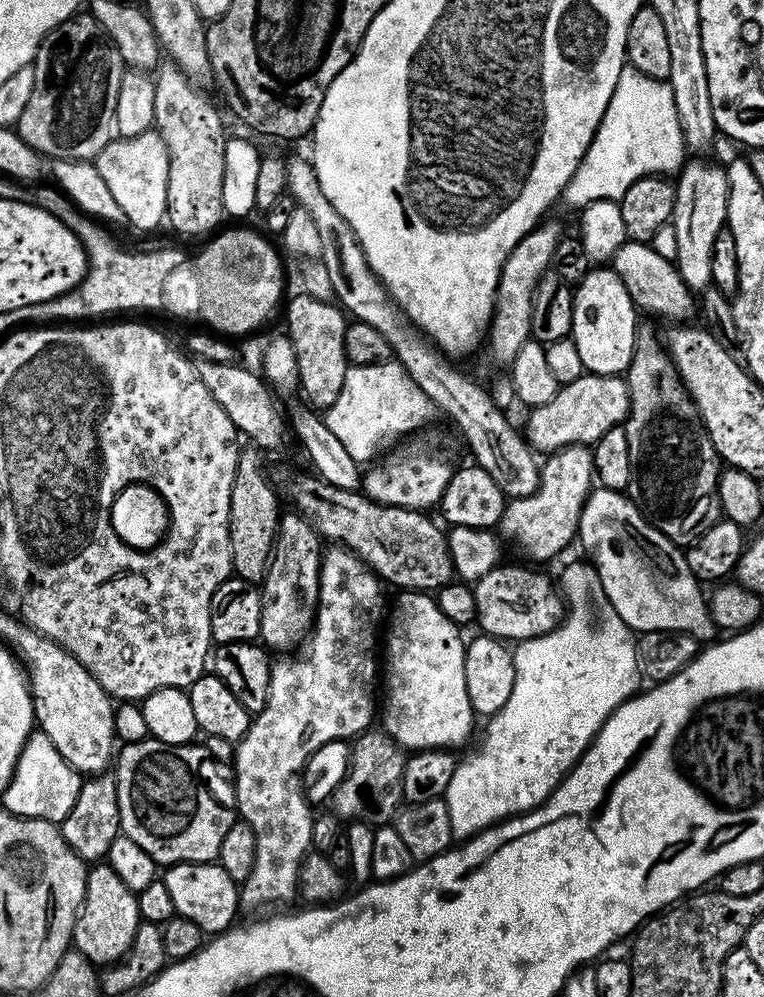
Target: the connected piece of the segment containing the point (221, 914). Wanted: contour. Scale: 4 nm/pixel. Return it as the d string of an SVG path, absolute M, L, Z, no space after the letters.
M218 862L170 864L163 869L162 879L166 890L170 890L177 916L190 918L190 922L194 922L194 926L201 928L205 934L219 934L233 927L240 908L238 884L230 878L230 874L226 874L226 870L222 870Z

